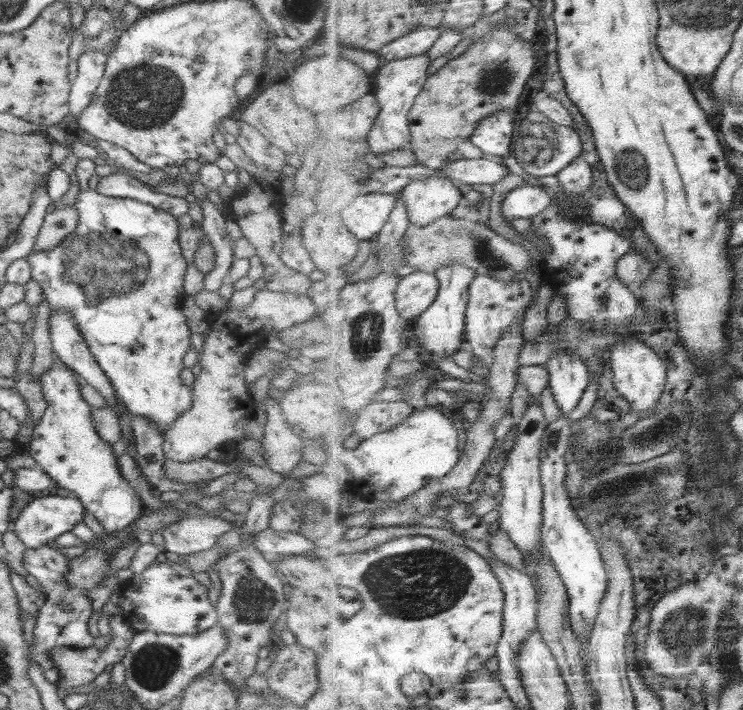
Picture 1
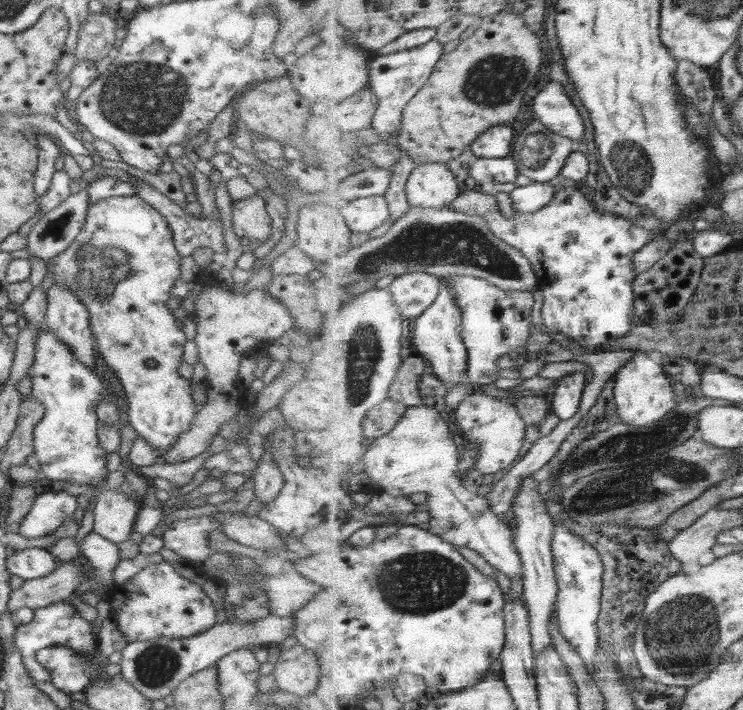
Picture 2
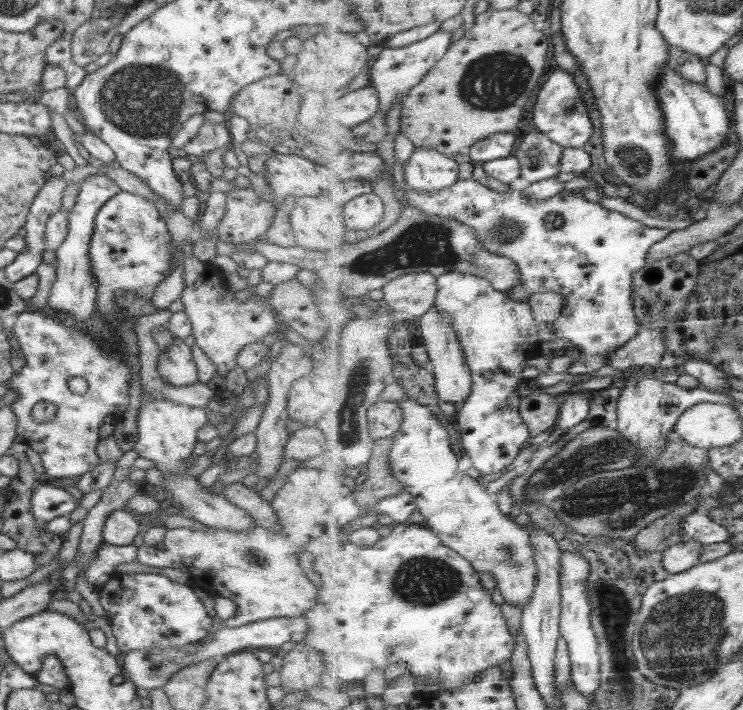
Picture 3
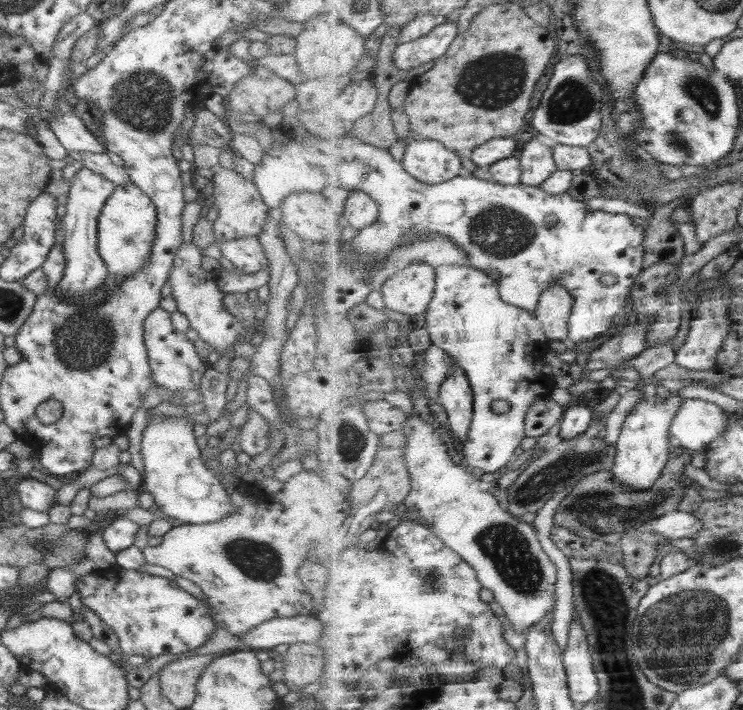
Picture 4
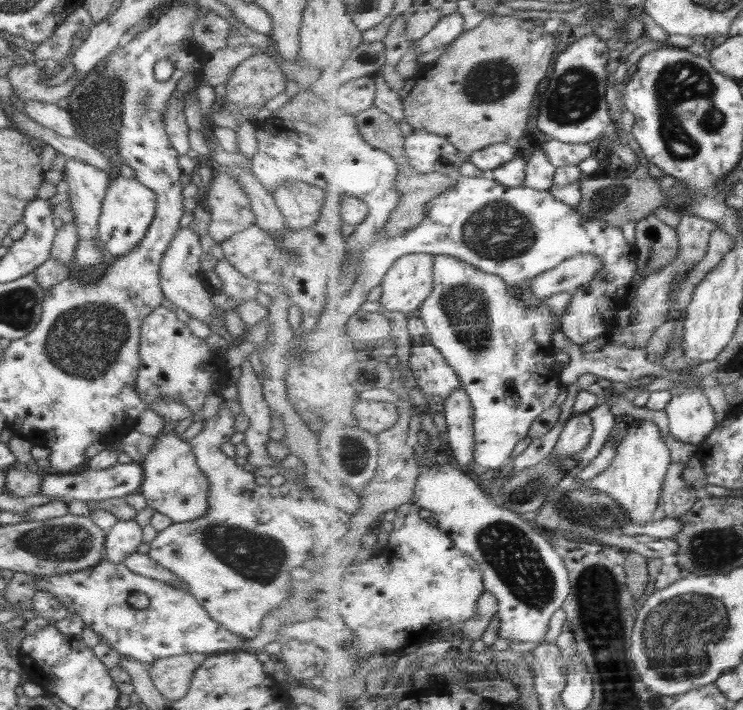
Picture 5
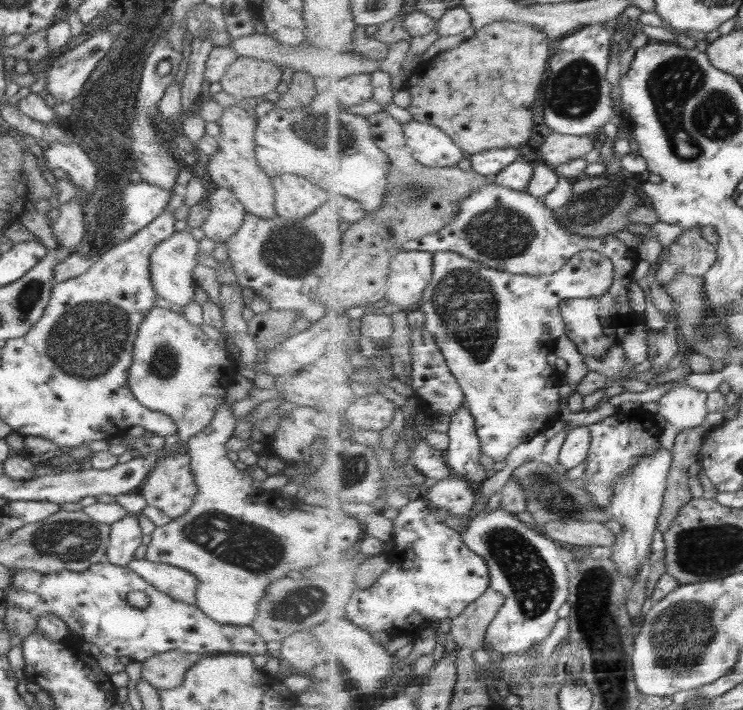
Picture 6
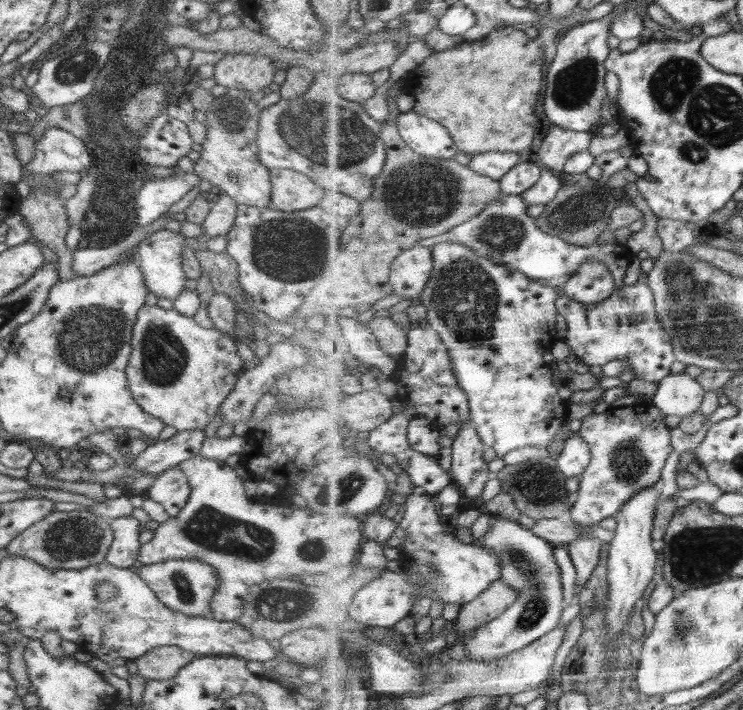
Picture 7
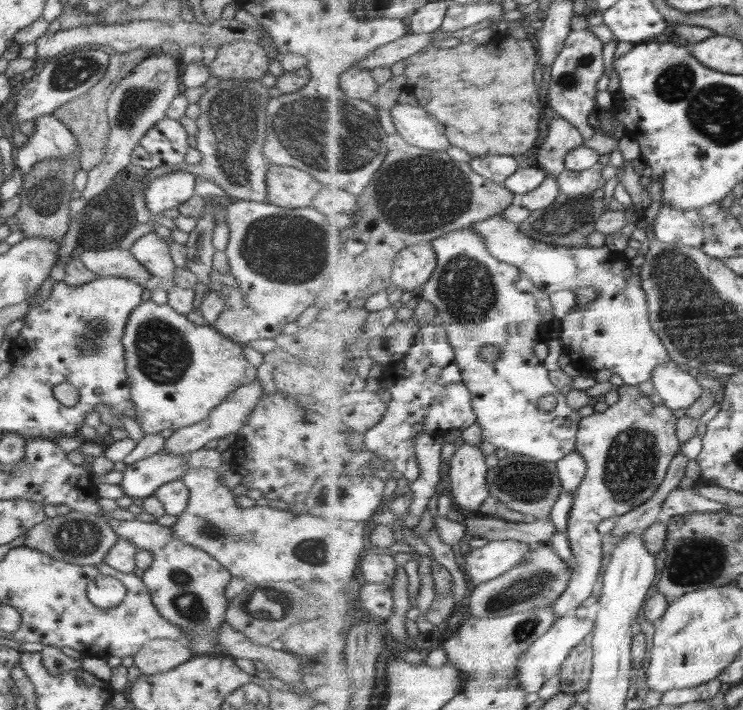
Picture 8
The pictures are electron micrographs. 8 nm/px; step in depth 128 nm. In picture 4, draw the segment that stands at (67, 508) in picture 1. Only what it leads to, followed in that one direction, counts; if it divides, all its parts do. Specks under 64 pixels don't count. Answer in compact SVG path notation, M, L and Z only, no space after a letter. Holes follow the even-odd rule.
M31 477L22 479L14 489L18 491L18 500L25 508L36 510L36 512L47 512L56 506L56 492L52 486L43 481Z

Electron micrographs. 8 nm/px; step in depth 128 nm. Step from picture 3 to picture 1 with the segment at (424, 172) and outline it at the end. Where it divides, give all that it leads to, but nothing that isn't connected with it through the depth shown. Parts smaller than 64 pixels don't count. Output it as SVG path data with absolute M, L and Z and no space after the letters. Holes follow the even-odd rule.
M444 176L414 180L402 196L411 222L418 226L428 226L451 215L464 202L460 184Z

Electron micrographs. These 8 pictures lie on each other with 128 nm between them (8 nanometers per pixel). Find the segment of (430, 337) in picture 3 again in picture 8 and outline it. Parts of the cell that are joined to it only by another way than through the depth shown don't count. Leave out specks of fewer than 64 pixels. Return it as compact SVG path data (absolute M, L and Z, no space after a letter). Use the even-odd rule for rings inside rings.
M464 443L462 447L457 449L457 452L451 459L450 465L449 491L462 510L470 512L470 515L479 515L482 505L484 505L486 499L491 497L491 490L489 487L489 472L491 468L486 464L486 454L482 452L481 447Z

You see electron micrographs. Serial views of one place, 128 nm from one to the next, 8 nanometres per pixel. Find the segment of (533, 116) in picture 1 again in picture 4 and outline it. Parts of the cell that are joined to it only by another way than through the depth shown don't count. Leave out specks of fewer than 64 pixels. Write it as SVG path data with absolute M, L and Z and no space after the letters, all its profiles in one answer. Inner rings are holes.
M534 137L523 148L520 157L523 166L523 183L542 186L555 172L559 171L554 156L554 147Z

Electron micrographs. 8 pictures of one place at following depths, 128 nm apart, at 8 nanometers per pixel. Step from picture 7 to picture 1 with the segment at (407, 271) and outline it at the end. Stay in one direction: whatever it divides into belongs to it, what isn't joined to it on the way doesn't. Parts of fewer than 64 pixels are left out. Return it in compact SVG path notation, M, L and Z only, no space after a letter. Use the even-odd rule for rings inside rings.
M418 270L406 275L396 292L401 316L408 321L420 318L436 302L441 286L436 273Z

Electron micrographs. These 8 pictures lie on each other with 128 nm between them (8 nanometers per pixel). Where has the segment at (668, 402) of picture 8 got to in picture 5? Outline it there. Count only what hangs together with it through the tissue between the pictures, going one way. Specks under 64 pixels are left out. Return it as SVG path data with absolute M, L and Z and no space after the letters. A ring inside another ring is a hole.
M673 392L670 404L665 408L670 420L672 434L687 443L701 447L702 443L716 430L719 425L716 410L710 403L708 396L700 392Z

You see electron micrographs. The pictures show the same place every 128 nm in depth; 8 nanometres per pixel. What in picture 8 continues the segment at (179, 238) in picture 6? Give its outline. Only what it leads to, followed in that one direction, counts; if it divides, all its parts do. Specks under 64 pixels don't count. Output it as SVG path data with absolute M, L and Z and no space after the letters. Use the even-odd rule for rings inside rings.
M155 232L138 238L130 248L138 262L150 272L148 291L162 288L166 292L174 287L174 262L170 255L170 244Z

